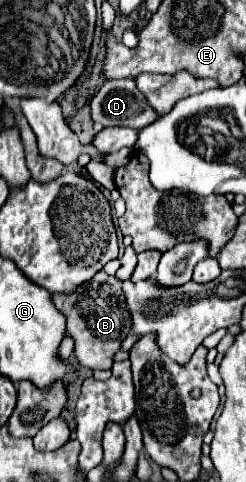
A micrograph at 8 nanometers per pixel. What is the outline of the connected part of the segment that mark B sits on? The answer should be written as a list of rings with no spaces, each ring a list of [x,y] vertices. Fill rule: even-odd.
[[[100,271],[80,291],[72,295],[56,293],[52,295],[52,301],[68,319],[66,335],[74,337],[76,341],[74,353],[80,365],[90,369],[110,369],[114,363],[114,355],[120,351],[122,341],[130,335],[132,329],[132,313],[126,305],[120,281]]]

